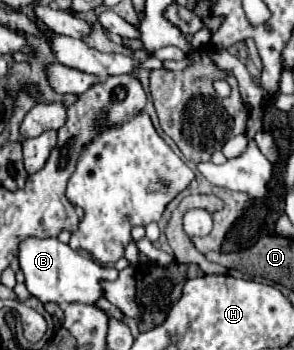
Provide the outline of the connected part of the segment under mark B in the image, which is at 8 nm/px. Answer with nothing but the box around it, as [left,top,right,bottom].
[17,237,117,305]

